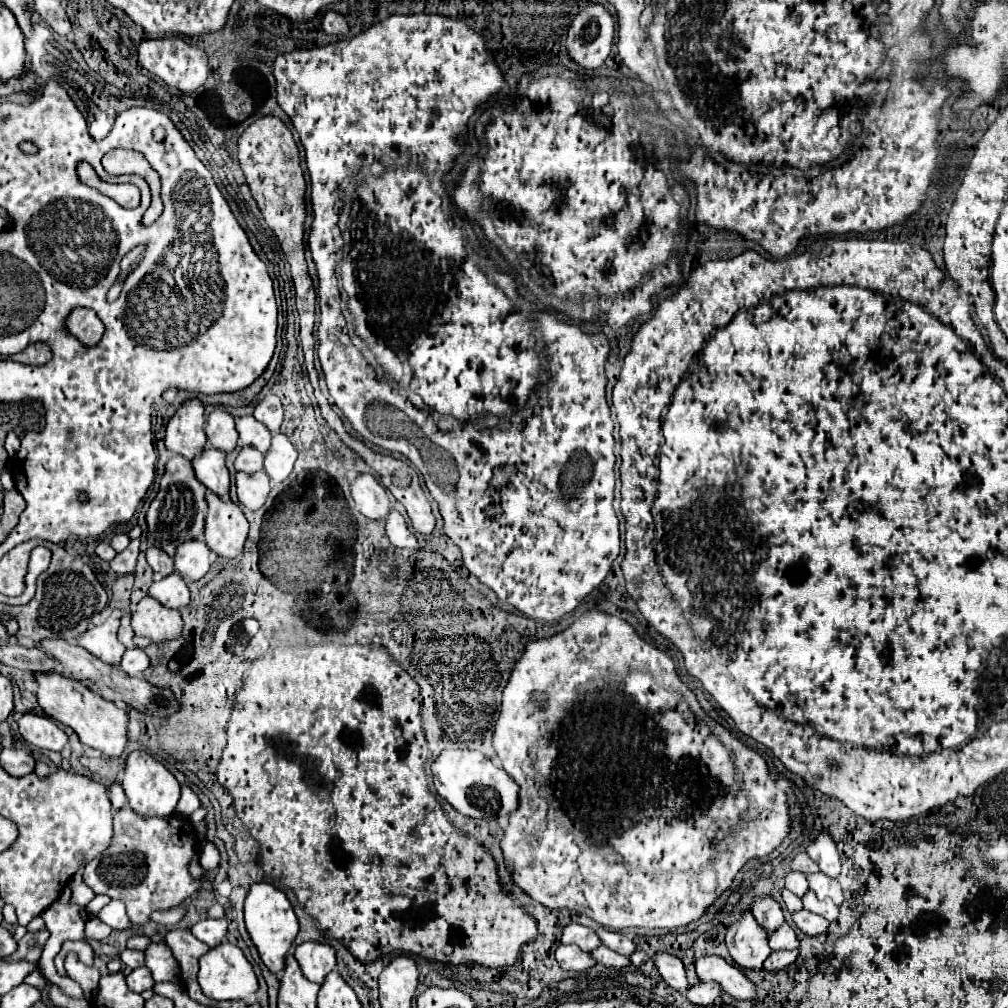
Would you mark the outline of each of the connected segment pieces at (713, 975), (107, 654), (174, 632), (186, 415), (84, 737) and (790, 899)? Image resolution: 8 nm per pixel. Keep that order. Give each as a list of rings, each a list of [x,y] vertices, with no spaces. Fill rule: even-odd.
[[[706,955],[696,961],[696,973],[700,981],[716,981],[722,991],[732,995],[734,999],[754,1001],[756,985],[742,973],[740,967],[726,963],[726,959],[718,955]]]
[[[114,609],[112,615],[102,625],[90,627],[86,633],[82,633],[78,637],[78,645],[84,647],[86,651],[90,651],[100,661],[118,667],[120,661],[122,661],[122,655],[126,651],[126,647],[116,637],[120,617],[122,617],[122,611]]]
[[[146,595],[132,613],[132,627],[138,635],[146,635],[154,643],[160,643],[178,637],[182,631],[182,619],[178,609],[158,605],[154,597]]]
[[[188,399],[170,417],[166,425],[166,447],[174,453],[194,459],[206,445],[204,433],[204,403],[200,399]]]
[[[54,671],[34,675],[34,679],[38,685],[38,689],[36,689],[38,705],[42,707],[42,711],[48,717],[60,721],[62,725],[72,727],[84,745],[100,749],[108,757],[122,755],[122,751],[126,747],[126,721],[128,721],[128,715],[124,709],[120,709],[112,701],[106,701],[100,695],[92,693],[80,681],[62,677]]]
[[[784,889],[784,891],[782,891],[782,899],[784,899],[784,903],[786,903],[786,909],[788,909],[788,911],[792,911],[792,913],[794,913],[794,911],[800,911],[800,909],[802,909],[802,899],[800,899],[800,897],[796,897],[794,893],[790,893],[788,889]]]

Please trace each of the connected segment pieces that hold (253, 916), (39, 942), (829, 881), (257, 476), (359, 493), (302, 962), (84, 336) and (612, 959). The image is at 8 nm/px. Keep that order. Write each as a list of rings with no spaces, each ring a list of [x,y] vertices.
[[[252,883],[244,901],[244,917],[248,935],[256,945],[260,959],[272,973],[280,973],[284,969],[284,957],[298,933],[298,919],[288,897],[270,883]]]
[[[42,931],[42,933],[26,933],[22,937],[22,941],[18,943],[16,953],[10,955],[8,959],[10,961],[28,961],[28,963],[38,965],[40,955],[42,955],[42,949],[44,949],[44,943],[48,941],[48,937],[50,937],[48,931]]]
[[[822,871],[818,873],[810,873],[808,877],[808,883],[810,883],[810,889],[816,893],[818,899],[826,899],[830,897],[836,905],[842,903],[842,889],[840,889],[840,883],[832,877],[826,877]]]
[[[266,471],[258,473],[236,473],[236,489],[238,489],[238,499],[242,505],[248,509],[258,509],[264,505],[268,493],[270,493],[270,477]]]
[[[360,473],[354,479],[350,493],[362,515],[370,519],[386,519],[390,509],[390,497],[388,491],[378,483],[374,475]]]
[[[302,943],[296,947],[294,957],[308,981],[322,983],[326,973],[336,969],[336,951],[326,943]]]
[[[74,309],[66,325],[70,333],[76,333],[76,337],[86,345],[96,345],[104,333],[104,325],[92,309]]]
[[[600,945],[598,949],[594,949],[592,951],[592,957],[598,961],[598,963],[602,963],[602,965],[606,965],[606,967],[626,967],[628,963],[630,963],[630,957],[624,957],[624,955],[620,955],[620,953],[616,953],[616,951],[612,951],[612,949],[608,949],[608,947],[604,947],[604,945]]]

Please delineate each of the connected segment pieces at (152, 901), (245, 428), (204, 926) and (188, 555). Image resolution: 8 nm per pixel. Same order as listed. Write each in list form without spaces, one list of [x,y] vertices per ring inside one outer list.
[[[130,805],[114,811],[114,835],[112,843],[106,851],[102,851],[98,857],[94,857],[82,873],[82,879],[88,887],[94,889],[94,893],[108,895],[112,899],[124,901],[128,917],[134,925],[144,925],[152,911],[162,911],[180,905],[186,897],[196,893],[204,883],[204,873],[200,879],[194,879],[190,875],[190,861],[200,853],[198,835],[190,823],[190,819],[172,813],[166,817],[142,817],[138,815]]]
[[[254,415],[238,417],[236,429],[238,429],[238,435],[240,435],[240,445],[252,445],[252,447],[260,449],[262,453],[268,451],[272,435],[266,429],[266,425],[262,425],[260,421],[254,419]]]
[[[202,919],[192,927],[194,937],[204,941],[212,949],[226,937],[226,931],[228,931],[226,919]]]
[[[188,539],[178,545],[174,555],[176,571],[182,573],[186,581],[196,581],[204,577],[210,569],[210,549],[202,539]]]

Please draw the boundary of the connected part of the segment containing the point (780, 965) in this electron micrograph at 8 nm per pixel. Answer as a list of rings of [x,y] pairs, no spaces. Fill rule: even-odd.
[[[782,949],[782,951],[772,951],[768,955],[768,959],[764,961],[764,969],[768,971],[776,971],[776,969],[784,969],[790,963],[794,963],[798,957],[798,949]]]

